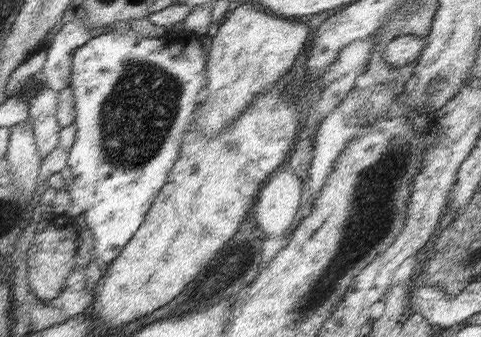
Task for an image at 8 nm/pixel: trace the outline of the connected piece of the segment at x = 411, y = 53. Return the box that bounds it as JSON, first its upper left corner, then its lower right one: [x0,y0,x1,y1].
[383,34,426,69]

